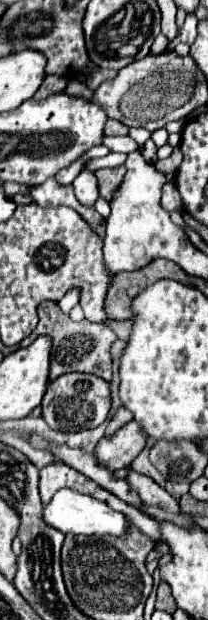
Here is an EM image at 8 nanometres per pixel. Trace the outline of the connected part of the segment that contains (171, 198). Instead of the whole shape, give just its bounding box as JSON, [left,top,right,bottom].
[161,183,183,211]

